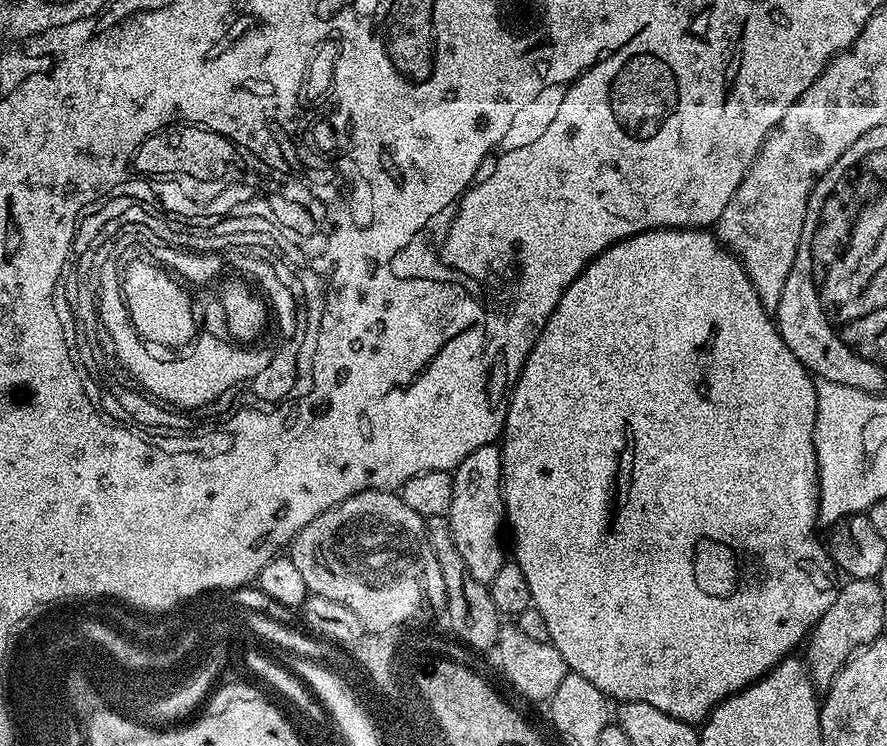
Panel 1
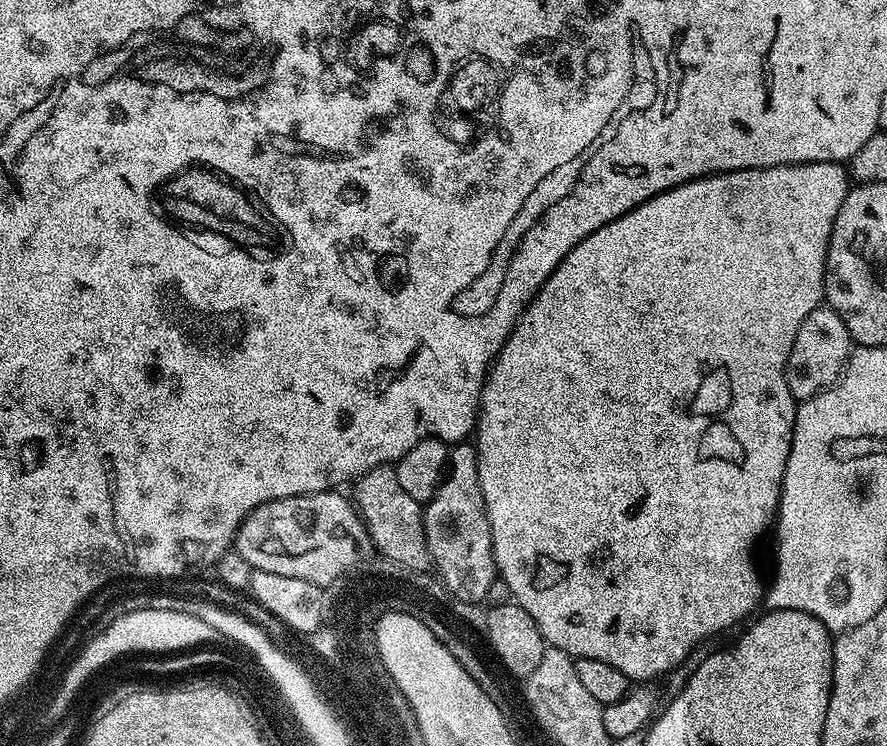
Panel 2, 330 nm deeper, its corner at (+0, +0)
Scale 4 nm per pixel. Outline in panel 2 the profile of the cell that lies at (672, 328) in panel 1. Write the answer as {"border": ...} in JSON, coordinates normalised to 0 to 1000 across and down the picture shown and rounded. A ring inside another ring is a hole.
{"border":[[[913,217],[912,220],[887,220],[871,225],[842,225],[831,231],[808,231],[806,236],[790,236],[787,241],[776,241],[753,252],[746,260],[724,271],[715,282],[692,292],[687,300],[680,300],[670,308],[620,367],[620,373],[609,385],[604,398],[592,413],[581,440],[570,453],[566,469],[560,475],[546,507],[546,520],[541,525],[541,550],[534,575],[534,594],[539,614],[539,641],[543,651],[543,668],[550,690],[550,704],[555,712],[555,741],[559,749],[559,765],[563,776],[570,780],[576,803],[602,828],[607,845],[613,851],[614,859],[621,867],[634,871],[646,882],[674,882],[674,887],[683,887],[683,893],[692,893],[692,898],[701,898],[710,914],[735,914],[747,908],[759,895],[766,895],[772,889],[775,879],[788,866],[793,858],[816,847],[829,839],[833,831],[842,832],[864,799],[862,779],[857,779],[857,761],[852,757],[852,728],[861,712],[867,712],[875,690],[875,680],[879,676],[879,647],[886,635],[886,619],[891,614],[893,578],[897,564],[900,538],[887,521],[884,497],[887,481],[891,480],[892,465],[896,449],[905,428],[914,417],[923,412],[930,401],[929,359],[933,355],[933,320],[938,318],[940,292],[949,276],[958,251],[958,231],[947,217]]]}

